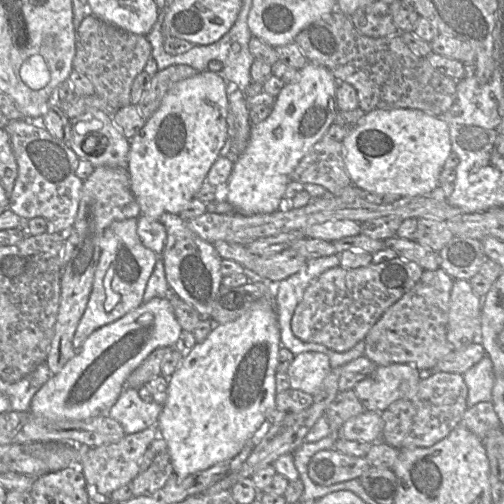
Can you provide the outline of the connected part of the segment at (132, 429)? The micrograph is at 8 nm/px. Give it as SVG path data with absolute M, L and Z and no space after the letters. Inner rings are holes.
M125 387L109 416L121 424L125 434L133 434L156 426L162 407L154 401L144 402L137 389Z

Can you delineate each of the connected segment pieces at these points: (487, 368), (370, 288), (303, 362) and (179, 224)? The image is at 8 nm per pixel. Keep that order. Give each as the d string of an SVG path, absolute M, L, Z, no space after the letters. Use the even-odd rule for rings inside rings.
M488 355L466 371L463 377L468 388L468 408L480 402L492 402L495 375L492 360Z
M400 257L357 269L331 268L306 289L291 320L292 333L303 342L346 352L364 340L385 311L416 285L423 272L415 262Z
M303 352L294 356L288 367L290 388L313 395L331 371L326 354Z
M164 213L159 221L167 233L166 244L161 254L166 280L170 290L178 298L192 306L203 319L210 319L213 303L221 286L221 258L213 244L206 242L193 233L186 220L178 214Z

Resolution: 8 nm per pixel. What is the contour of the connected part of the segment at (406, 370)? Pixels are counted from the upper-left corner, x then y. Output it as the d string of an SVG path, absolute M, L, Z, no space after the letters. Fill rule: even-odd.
M393 363L377 366L374 372L353 388L366 411L383 412L392 403L406 398L420 382L420 372L410 364Z

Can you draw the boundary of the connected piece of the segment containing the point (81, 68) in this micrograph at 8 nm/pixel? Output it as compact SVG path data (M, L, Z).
M87 14L76 33L76 54L73 59L73 69L86 75L93 83L95 94L101 97L110 107L111 115L131 103L130 91L136 76L144 71L151 57L151 45L145 35L137 35L113 25L105 23L92 14Z

